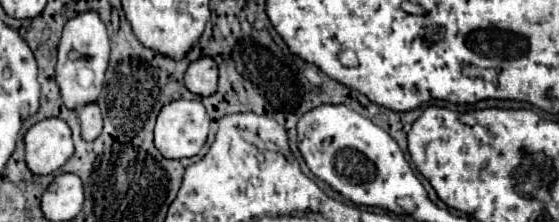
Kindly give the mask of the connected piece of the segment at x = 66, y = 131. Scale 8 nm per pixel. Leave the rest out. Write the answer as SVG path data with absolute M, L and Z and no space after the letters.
M45 118L33 124L25 134L25 162L37 174L53 174L73 154L71 128L59 118Z

